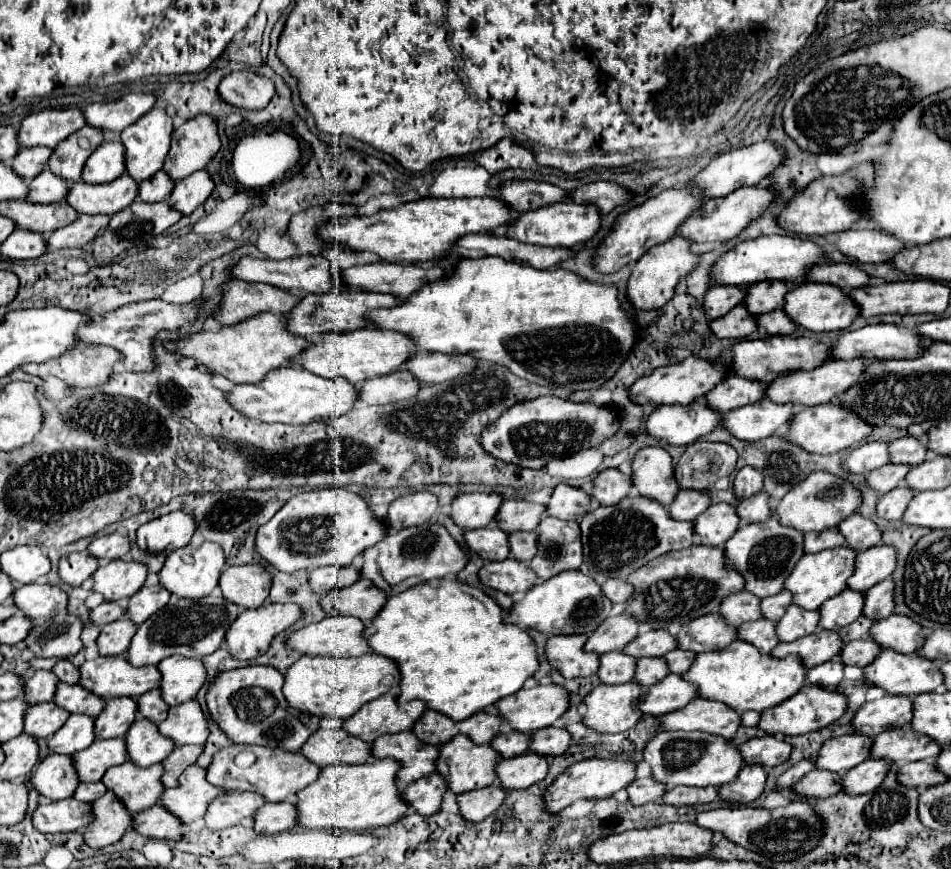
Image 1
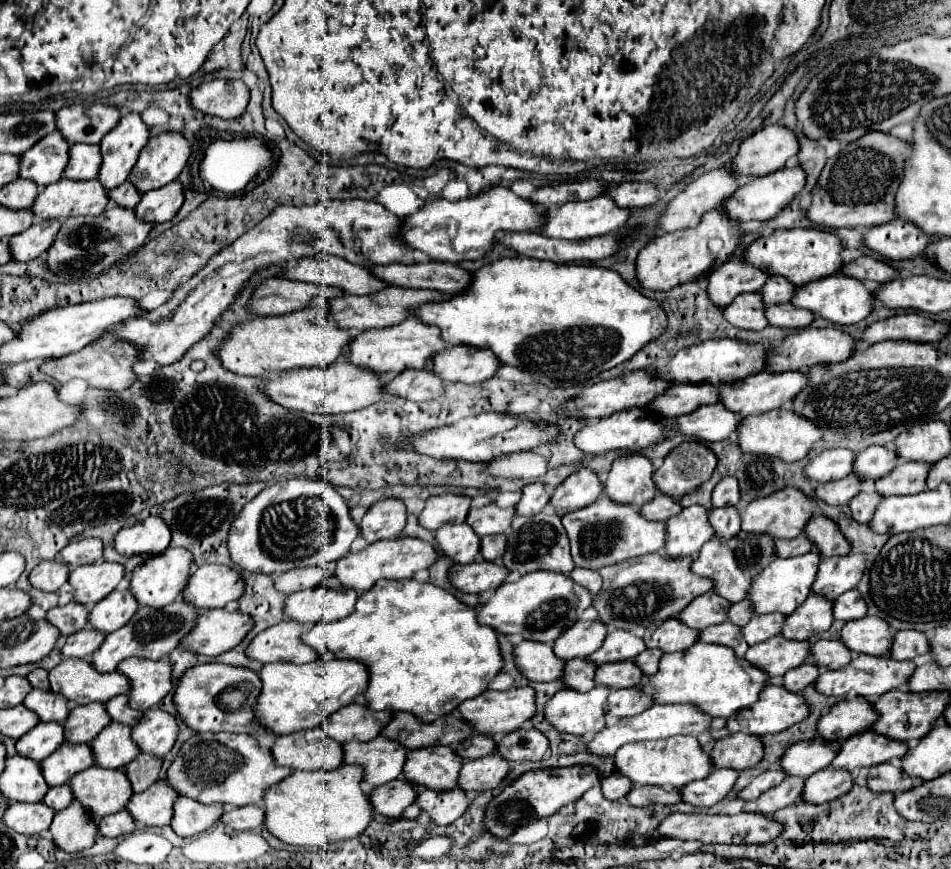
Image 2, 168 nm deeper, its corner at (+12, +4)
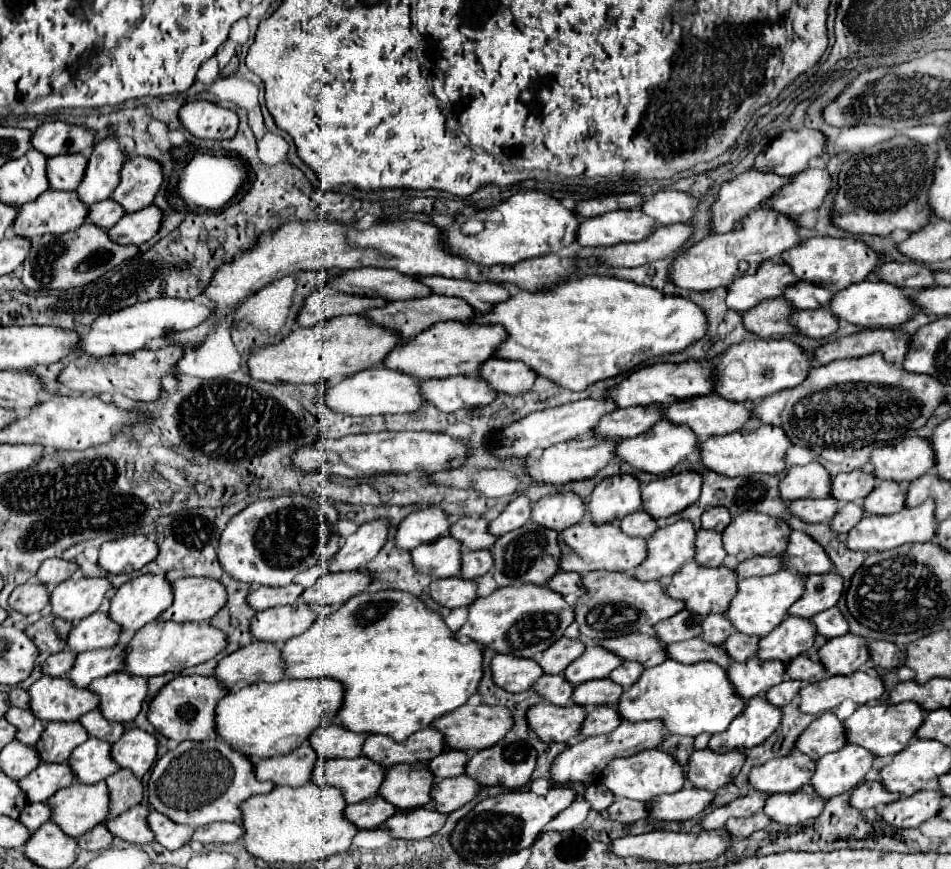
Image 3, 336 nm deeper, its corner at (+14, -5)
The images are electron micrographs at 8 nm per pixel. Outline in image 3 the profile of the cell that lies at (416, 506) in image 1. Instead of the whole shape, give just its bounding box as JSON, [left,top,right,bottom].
[325,520,387,572]

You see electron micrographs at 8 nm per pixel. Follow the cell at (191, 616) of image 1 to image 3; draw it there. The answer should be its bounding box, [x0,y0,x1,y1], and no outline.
[67,646,123,688]

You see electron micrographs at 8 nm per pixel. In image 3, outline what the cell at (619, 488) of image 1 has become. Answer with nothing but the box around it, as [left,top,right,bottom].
[531,494,585,532]

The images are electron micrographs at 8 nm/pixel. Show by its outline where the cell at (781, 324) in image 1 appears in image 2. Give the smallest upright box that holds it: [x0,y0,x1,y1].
[767,303,815,329]

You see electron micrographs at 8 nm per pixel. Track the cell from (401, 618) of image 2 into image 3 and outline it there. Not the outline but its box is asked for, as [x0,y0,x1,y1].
[281,590,483,742]

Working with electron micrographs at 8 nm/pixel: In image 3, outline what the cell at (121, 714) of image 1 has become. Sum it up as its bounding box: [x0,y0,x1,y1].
[35,722,87,762]

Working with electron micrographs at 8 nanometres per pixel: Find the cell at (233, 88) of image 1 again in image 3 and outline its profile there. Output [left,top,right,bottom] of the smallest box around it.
[179,100,239,140]

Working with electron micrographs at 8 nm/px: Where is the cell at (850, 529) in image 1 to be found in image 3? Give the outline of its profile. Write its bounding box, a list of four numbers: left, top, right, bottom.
[783,530,833,576]

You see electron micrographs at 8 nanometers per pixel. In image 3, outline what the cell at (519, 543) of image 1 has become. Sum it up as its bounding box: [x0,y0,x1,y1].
[461,550,493,580]

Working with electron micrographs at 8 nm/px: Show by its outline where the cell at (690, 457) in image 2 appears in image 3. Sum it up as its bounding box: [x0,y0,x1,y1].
[643,472,701,518]

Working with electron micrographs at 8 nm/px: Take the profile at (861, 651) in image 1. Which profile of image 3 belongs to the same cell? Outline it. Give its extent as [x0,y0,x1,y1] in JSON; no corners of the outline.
[787,656,825,682]

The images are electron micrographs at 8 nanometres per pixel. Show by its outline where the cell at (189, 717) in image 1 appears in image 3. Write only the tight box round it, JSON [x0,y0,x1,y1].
[111,728,157,778]

